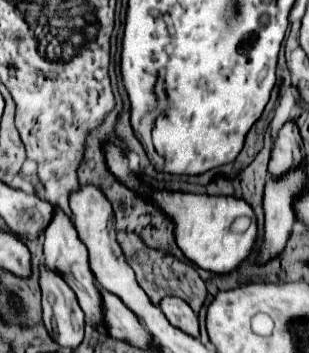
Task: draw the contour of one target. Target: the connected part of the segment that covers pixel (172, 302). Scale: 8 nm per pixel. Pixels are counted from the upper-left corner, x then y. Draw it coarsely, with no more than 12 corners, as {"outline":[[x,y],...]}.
{"outline":[[164,297],[160,309],[174,327],[198,337],[198,317],[184,299]]}

